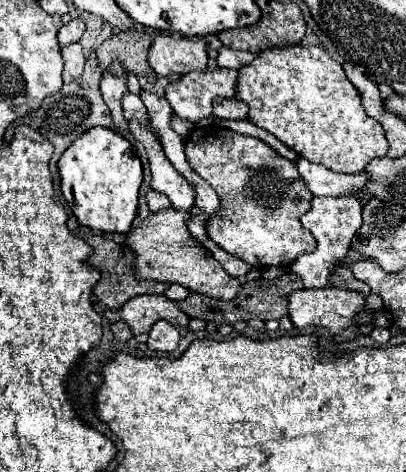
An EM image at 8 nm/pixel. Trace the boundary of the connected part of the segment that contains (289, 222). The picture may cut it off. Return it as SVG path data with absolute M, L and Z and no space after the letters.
M196 127L184 141L184 153L190 167L202 179L206 179L220 197L222 209L214 219L216 225L210 225L208 219L208 235L224 251L240 257L242 261L248 261L256 269L264 269L266 265L292 265L298 255L312 253L316 249L312 233L308 233L300 223L300 217L310 209L312 195L308 193L308 189L304 189L294 161L280 157L264 141L226 127Z

